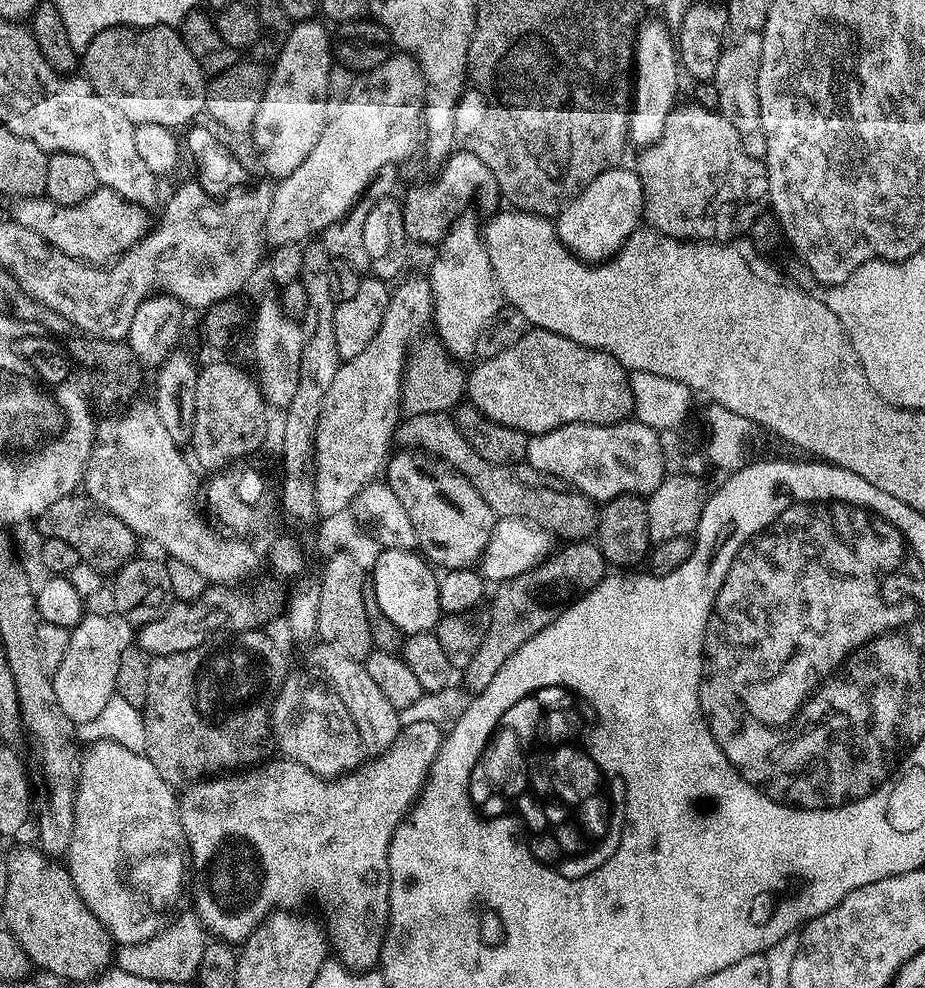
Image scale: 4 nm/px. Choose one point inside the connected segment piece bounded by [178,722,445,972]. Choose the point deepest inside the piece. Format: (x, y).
(263, 839)

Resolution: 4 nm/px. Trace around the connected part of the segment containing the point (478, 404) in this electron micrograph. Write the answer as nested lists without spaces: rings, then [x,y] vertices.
[[[529,327],[528,332],[522,334],[522,338],[518,338],[509,350],[477,365],[468,375],[466,396],[469,403],[492,421],[525,434],[558,430],[567,424],[621,424],[633,415],[634,394],[628,381],[630,373],[620,365],[618,358],[602,350],[582,346],[570,338],[562,338],[562,334],[554,334],[550,330]]]

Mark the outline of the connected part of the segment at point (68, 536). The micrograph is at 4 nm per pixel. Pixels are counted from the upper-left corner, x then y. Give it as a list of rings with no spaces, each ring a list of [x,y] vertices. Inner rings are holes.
[[[80,494],[64,496],[54,502],[50,510],[36,517],[34,527],[41,532],[41,537],[70,542],[70,546],[78,550],[81,564],[89,564],[103,574],[116,573],[122,565],[130,563],[137,555],[137,536],[121,520],[99,511],[91,500]]]

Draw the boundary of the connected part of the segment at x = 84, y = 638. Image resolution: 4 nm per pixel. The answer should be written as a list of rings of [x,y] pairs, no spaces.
[[[87,613],[70,630],[65,657],[52,676],[58,706],[77,726],[95,723],[108,700],[115,695],[121,656],[131,647],[134,640],[134,632],[129,625],[119,624],[111,615],[109,616]]]

